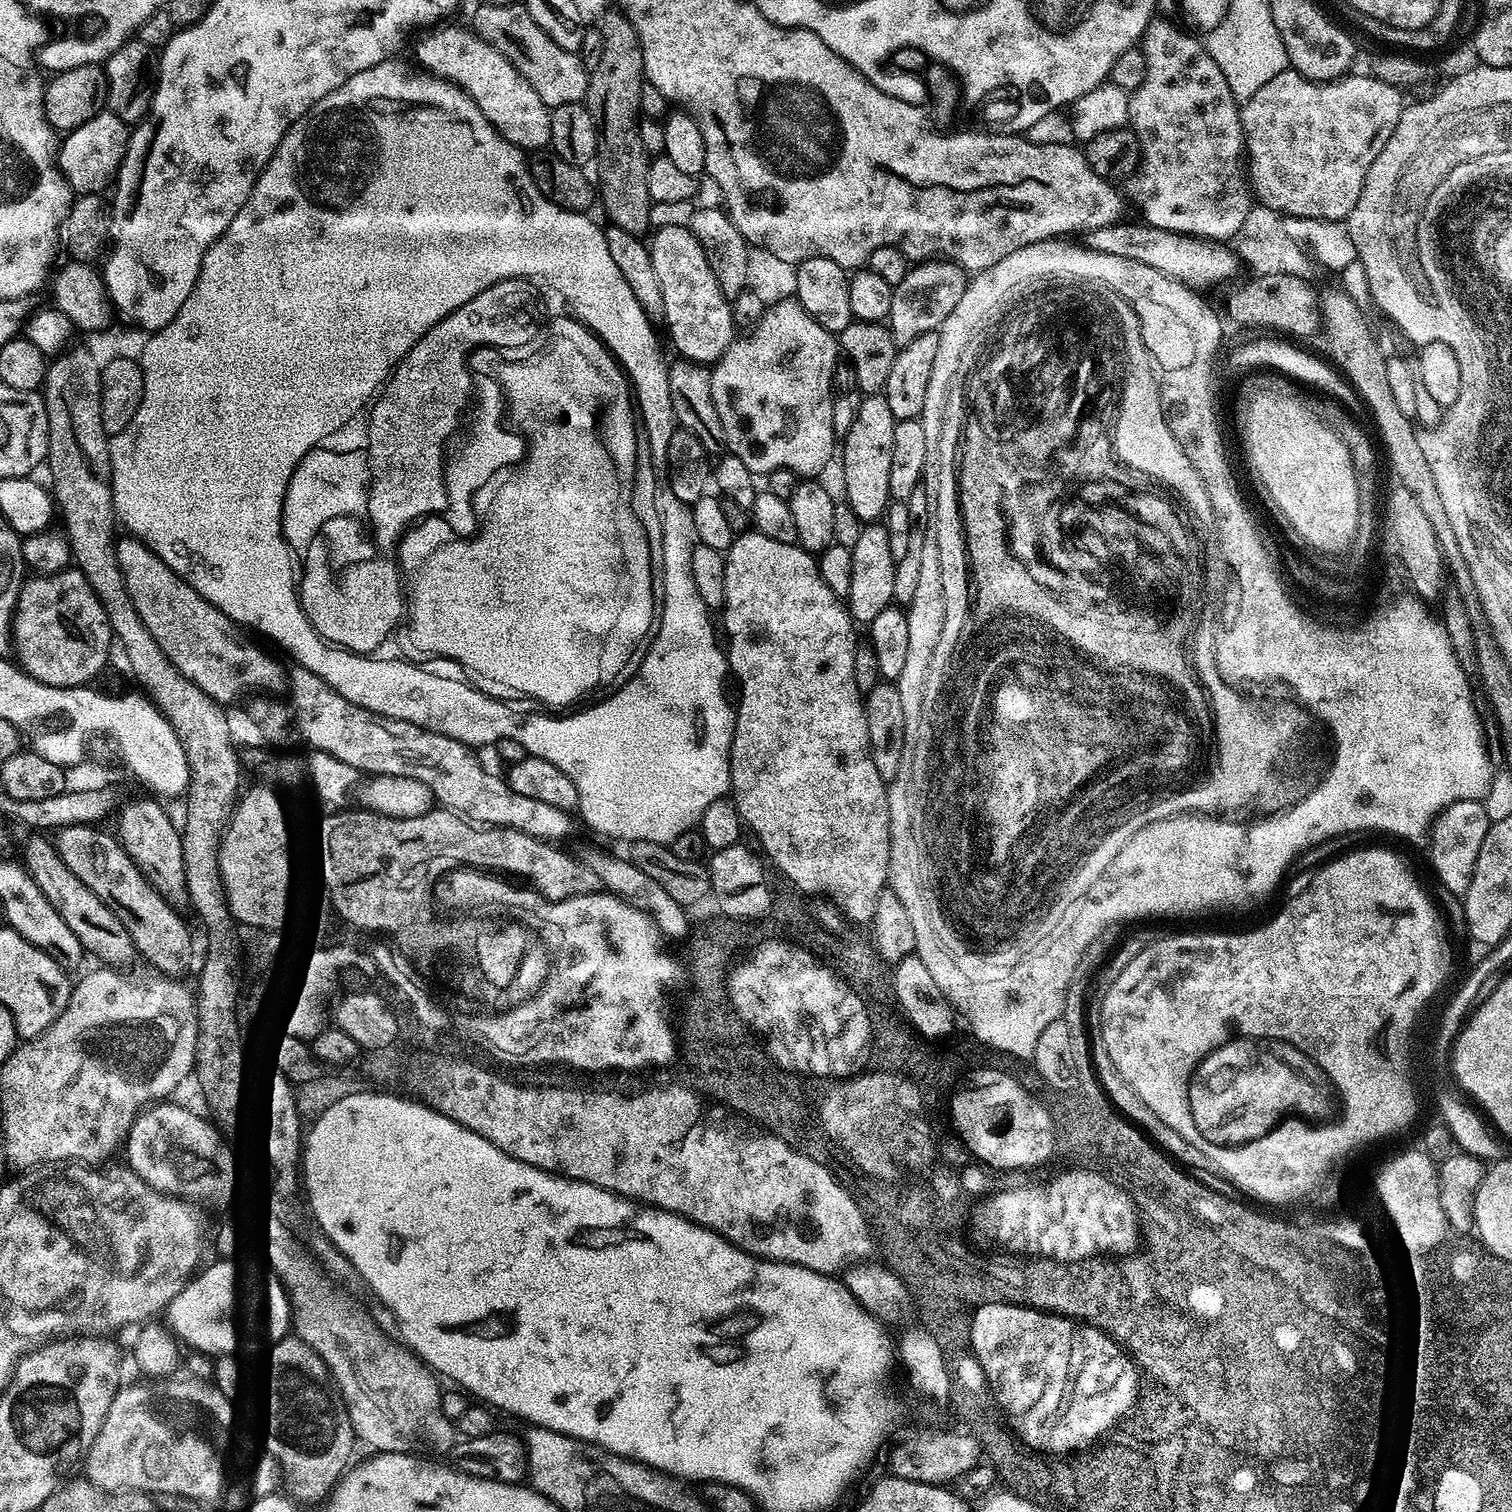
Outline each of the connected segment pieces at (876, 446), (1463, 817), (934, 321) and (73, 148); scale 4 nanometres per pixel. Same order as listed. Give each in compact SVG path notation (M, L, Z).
M882 394L865 395L862 406L854 420L854 426L850 428L842 440L842 452L844 448L844 496L843 499L858 514L861 522L876 522L887 513L892 500L890 494L890 461L894 458L894 426L896 425L894 414L890 414L890 406L886 406L886 398Z
M1459 800L1443 808L1431 824L1432 868L1440 879L1439 887L1461 898L1466 890L1470 890L1470 878L1474 878L1474 862L1478 862L1478 850L1482 850L1482 838L1486 838L1490 823L1490 815L1484 806L1478 800Z
M938 260L922 262L908 271L906 278L893 287L888 329L897 349L918 338L919 334L937 331L950 311L958 306L967 288L968 276L960 265Z
M101 110L73 132L67 133L58 144L58 167L64 181L76 194L100 194L113 183L120 163L128 149L129 125L107 110Z

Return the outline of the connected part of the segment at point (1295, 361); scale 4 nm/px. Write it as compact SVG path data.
M1274 336L1265 337L1236 347L1226 360L1227 367L1241 367L1245 372L1262 368L1274 370L1306 386L1312 386L1320 393L1342 404L1352 414L1363 412L1363 403L1354 387L1342 376L1339 369L1334 367L1329 361L1326 361L1323 357L1320 359L1288 342L1282 341L1285 339Z

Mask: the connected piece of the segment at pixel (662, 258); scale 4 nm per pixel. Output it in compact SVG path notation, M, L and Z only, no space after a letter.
M662 226L651 236L654 274L658 274L658 286L662 286L662 320L668 323L672 344L683 359L711 366L720 361L737 331L729 297L722 294L718 278L714 278L714 270L710 270L710 262L706 262L706 254L689 228Z

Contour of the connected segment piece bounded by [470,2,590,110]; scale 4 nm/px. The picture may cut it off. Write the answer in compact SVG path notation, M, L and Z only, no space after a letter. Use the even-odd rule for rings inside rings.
M523 3L480 4L473 10L470 24L483 40L493 44L517 68L530 86L534 86L538 98L542 98L549 110L563 104L581 103L587 97L590 73L583 68L579 55L558 46L558 42L530 18Z

